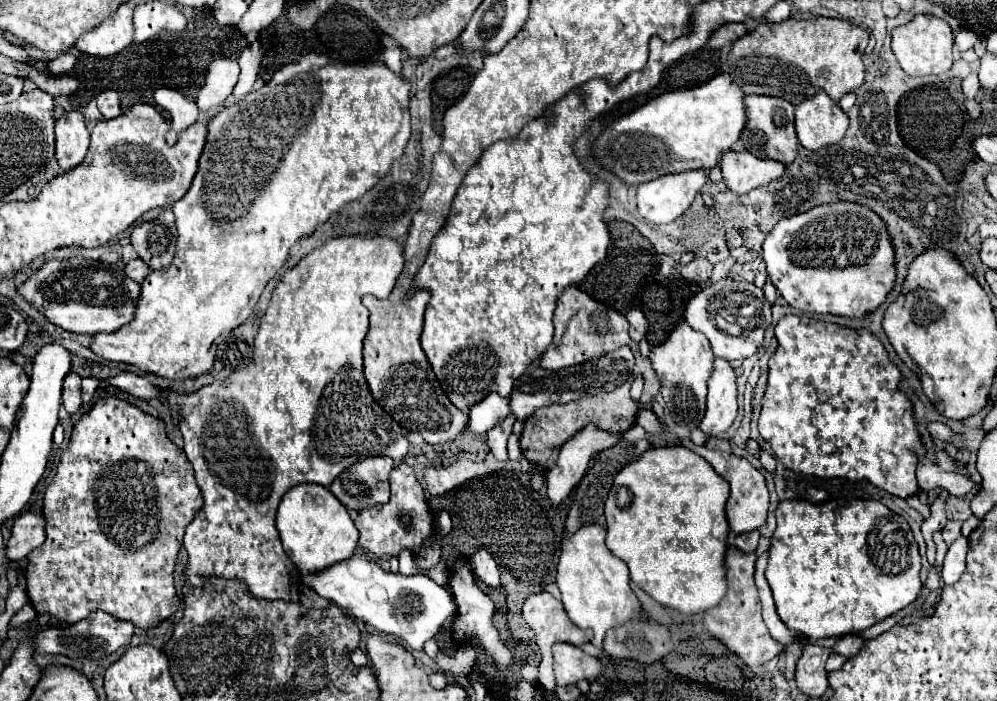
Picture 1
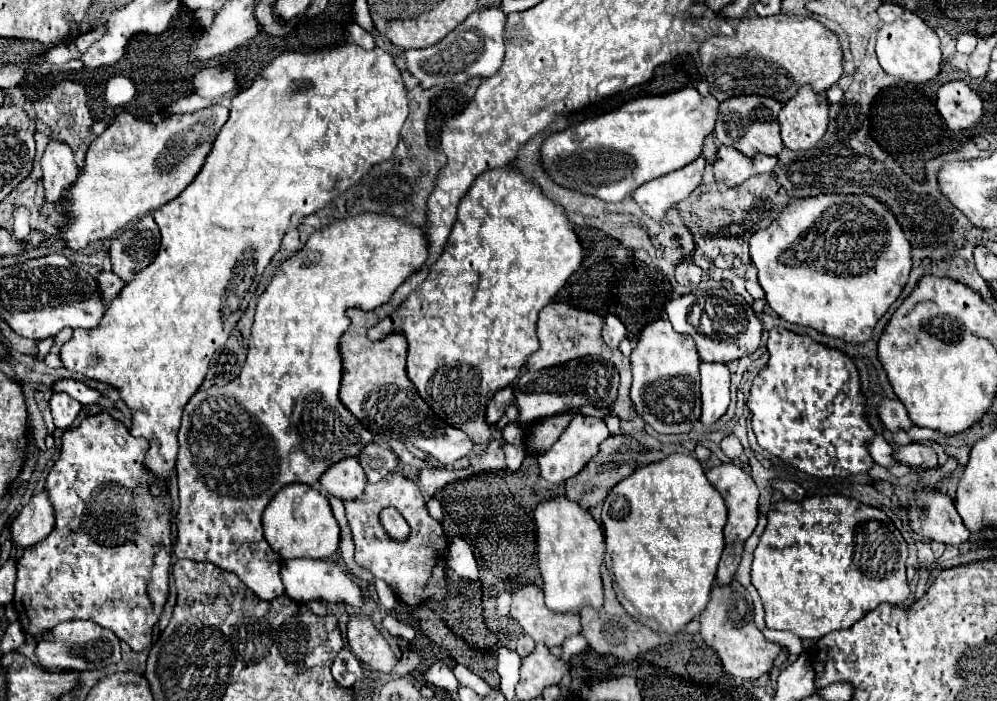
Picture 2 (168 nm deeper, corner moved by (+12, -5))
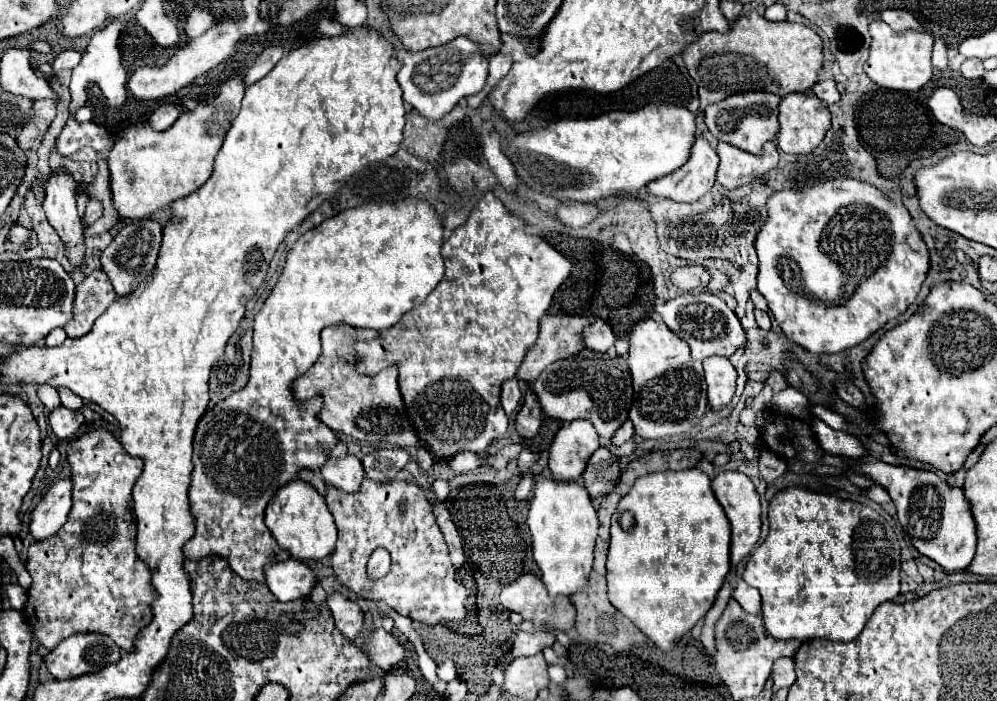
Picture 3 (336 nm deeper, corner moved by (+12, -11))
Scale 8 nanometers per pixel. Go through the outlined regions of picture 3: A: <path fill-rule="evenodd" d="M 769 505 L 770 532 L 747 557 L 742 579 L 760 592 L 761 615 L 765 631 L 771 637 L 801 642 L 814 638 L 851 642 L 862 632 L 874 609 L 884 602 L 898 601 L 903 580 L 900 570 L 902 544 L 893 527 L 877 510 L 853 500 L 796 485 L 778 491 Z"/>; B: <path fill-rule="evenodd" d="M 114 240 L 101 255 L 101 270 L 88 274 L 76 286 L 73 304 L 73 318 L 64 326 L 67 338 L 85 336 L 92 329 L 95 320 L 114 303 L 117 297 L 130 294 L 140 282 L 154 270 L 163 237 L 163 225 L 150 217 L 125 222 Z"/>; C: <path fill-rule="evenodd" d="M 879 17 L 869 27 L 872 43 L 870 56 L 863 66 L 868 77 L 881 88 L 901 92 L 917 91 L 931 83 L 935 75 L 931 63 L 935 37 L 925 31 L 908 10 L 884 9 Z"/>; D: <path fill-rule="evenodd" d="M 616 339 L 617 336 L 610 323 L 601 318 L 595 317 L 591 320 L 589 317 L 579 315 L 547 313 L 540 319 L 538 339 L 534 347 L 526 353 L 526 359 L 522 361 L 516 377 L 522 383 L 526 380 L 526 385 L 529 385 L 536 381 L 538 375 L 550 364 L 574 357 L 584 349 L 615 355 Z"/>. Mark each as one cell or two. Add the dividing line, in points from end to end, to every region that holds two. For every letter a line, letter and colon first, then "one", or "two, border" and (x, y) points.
A: one
B: two, border (102, 268), (110, 282), (117, 296)
C: two, border (879, 18), (898, 31), (910, 28), (923, 30)
D: two, border (590, 319), (582, 331), (582, 338), (587, 348)

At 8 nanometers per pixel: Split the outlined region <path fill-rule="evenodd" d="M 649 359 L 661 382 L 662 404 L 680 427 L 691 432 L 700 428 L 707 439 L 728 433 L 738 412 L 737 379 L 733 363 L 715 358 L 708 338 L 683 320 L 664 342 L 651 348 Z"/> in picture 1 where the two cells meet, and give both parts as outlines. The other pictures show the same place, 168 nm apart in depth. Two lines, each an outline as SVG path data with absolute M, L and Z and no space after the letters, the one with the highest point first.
M683 320L676 324L664 342L651 348L649 359L661 382L659 393L662 395L665 410L670 412L672 419L680 427L686 427L691 432L699 428L705 415L708 380L715 361L708 338L699 331L694 331L687 321Z
M715 358L708 380L705 415L699 428L705 438L724 437L738 412L737 384L734 365L727 359Z

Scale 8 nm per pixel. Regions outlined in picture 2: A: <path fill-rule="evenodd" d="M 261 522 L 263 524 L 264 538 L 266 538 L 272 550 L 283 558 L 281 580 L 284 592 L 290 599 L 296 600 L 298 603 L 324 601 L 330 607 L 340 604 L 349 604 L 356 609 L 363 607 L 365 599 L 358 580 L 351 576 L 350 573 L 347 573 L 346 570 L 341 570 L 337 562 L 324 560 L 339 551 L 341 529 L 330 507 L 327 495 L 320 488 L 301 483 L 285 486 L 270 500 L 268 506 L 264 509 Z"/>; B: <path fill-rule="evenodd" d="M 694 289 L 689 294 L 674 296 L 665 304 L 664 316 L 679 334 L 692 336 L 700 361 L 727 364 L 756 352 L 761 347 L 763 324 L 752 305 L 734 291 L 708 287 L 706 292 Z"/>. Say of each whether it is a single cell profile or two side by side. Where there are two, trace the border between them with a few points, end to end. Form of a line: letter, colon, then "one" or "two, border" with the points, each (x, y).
A: two, border (323, 559), (293, 558), (283, 561)
B: one

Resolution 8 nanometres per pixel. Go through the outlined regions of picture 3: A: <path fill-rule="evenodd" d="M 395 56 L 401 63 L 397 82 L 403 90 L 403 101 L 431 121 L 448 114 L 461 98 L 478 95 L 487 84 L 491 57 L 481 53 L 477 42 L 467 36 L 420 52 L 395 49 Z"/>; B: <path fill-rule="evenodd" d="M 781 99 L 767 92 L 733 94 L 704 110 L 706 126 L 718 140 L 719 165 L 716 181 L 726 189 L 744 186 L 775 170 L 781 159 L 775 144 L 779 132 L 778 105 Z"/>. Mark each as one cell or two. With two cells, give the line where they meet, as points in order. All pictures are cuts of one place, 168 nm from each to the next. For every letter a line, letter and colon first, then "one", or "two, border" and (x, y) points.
A: one
B: two, border (774, 141), (768, 141), (761, 148), (759, 154), (752, 154), (730, 143), (720, 142)

